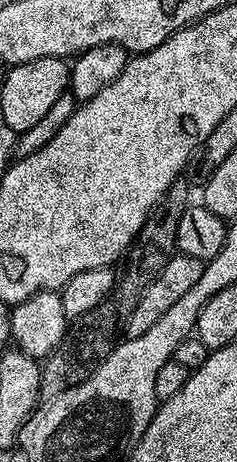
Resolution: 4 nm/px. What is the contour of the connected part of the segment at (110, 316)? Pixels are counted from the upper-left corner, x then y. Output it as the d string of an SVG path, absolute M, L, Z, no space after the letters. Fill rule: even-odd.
M184 177L177 179L146 217L142 229L136 234L136 240L126 252L122 263L124 272L119 272L110 294L97 307L90 309L90 313L75 319L64 334L63 341L43 360L40 369L41 400L57 399L59 395L66 393L66 389L82 385L82 381L89 379L98 369L98 365L102 365L102 361L106 361L108 354L115 349L122 332L128 326L130 313L134 313L134 305L142 301L142 293L146 293L150 281L154 281L154 277L162 273L162 265L166 265L169 255L176 251L178 221L182 221L182 213L190 205L187 182L189 180Z

